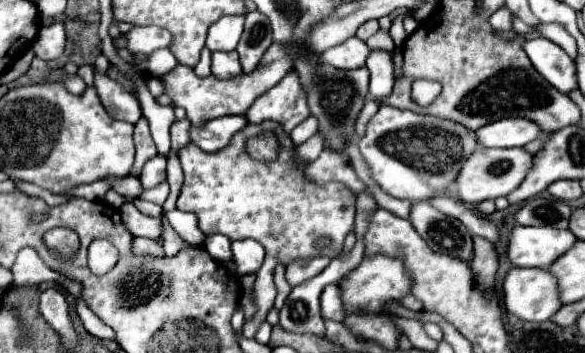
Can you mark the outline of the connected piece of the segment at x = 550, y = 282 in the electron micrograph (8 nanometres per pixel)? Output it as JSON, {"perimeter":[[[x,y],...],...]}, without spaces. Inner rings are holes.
{"perimeter":[[[511,268],[503,292],[507,312],[527,322],[545,322],[563,306],[555,276],[541,268]]]}

